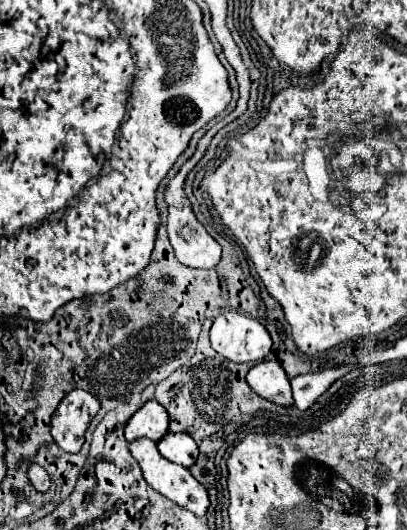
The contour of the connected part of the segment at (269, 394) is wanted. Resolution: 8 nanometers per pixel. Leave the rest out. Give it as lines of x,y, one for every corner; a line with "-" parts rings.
278,361
256,363
248,371
246,381
256,395
262,395
262,399
272,401
274,405
280,405
286,409
290,409
294,405
290,381
288,381
288,377

